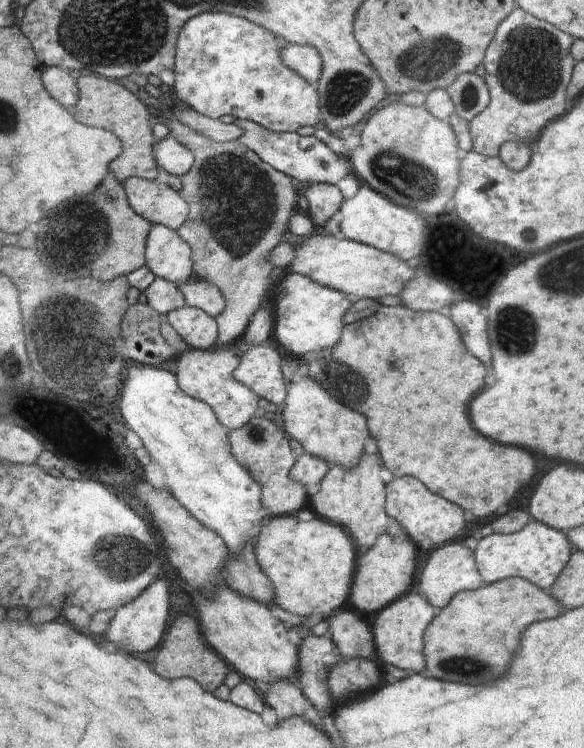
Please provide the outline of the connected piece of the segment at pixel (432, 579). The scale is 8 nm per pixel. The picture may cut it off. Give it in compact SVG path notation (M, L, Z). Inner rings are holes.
M460 542L446 544L442 548L438 547L430 554L427 566L422 572L418 589L427 596L432 606L444 608L448 606L448 602L460 590L476 590L482 586L480 573L478 569L478 561L475 559L475 552Z

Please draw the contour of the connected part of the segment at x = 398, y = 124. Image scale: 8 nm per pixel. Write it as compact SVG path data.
M396 101L378 108L366 120L360 136L360 144L347 154L347 161L362 183L371 185L388 200L416 212L442 214L448 202L455 198L462 178L459 139L447 120L432 116L424 105L408 106Z

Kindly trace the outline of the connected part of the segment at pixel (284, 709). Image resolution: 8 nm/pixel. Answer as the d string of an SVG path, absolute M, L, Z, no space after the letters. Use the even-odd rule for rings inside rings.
M276 680L267 692L269 695L265 697L266 705L274 709L279 721L287 720L290 716L304 716L322 732L328 730L326 726L330 726L329 718L323 716L308 702L295 681Z

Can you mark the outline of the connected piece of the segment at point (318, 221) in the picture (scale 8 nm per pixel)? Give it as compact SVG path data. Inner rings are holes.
M328 183L312 184L304 191L309 202L308 211L317 230L324 230L326 223L343 206L344 189Z

